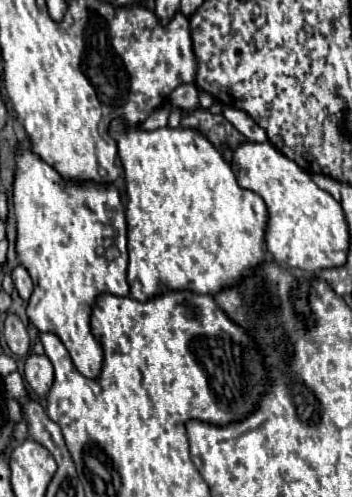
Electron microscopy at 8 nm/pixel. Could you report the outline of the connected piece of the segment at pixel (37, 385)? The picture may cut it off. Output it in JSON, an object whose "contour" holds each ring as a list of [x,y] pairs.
{"contour":[[[31,354],[25,362],[25,380],[39,398],[45,398],[53,386],[53,366],[49,358]]]}

